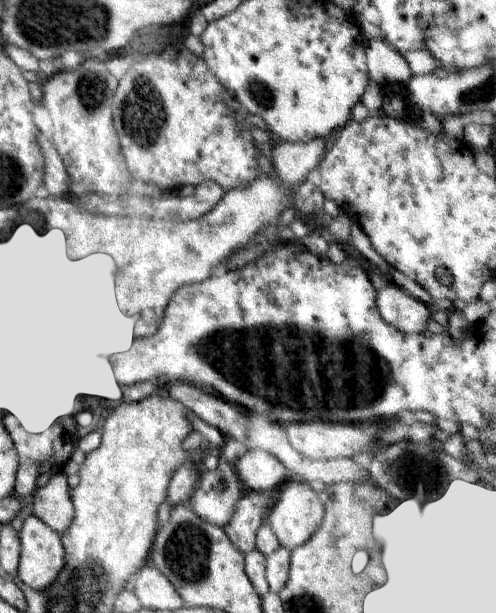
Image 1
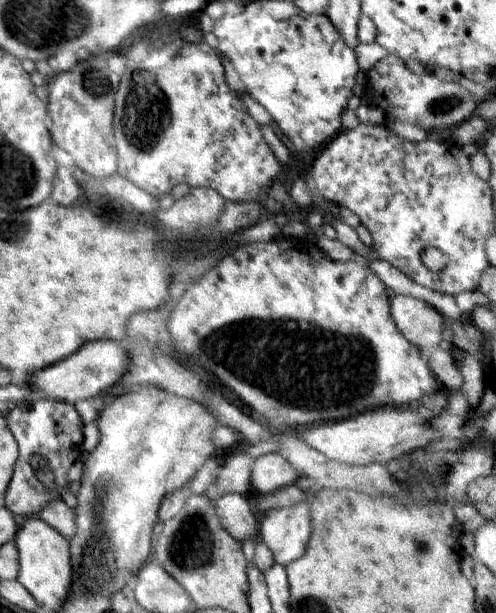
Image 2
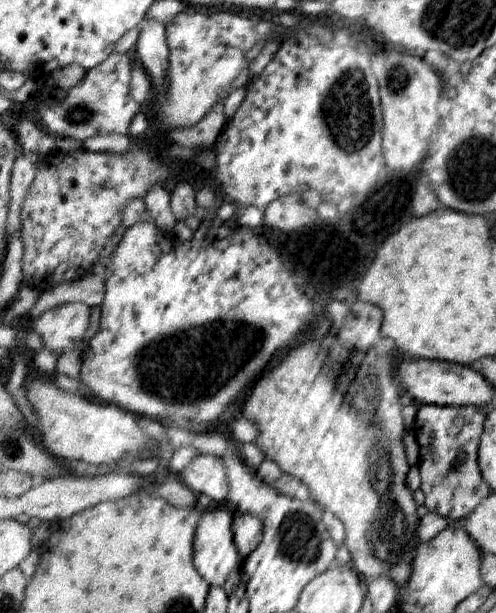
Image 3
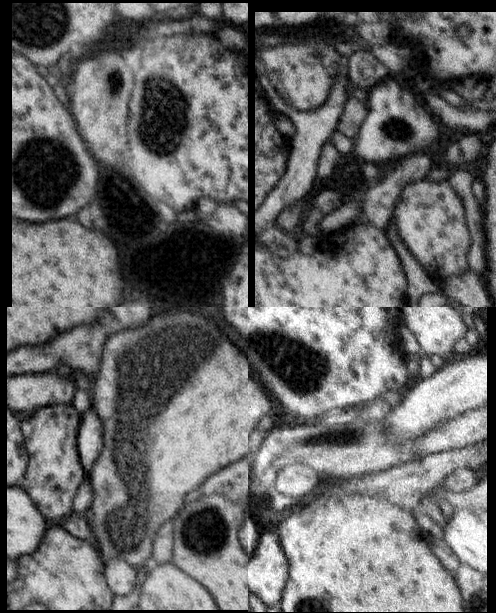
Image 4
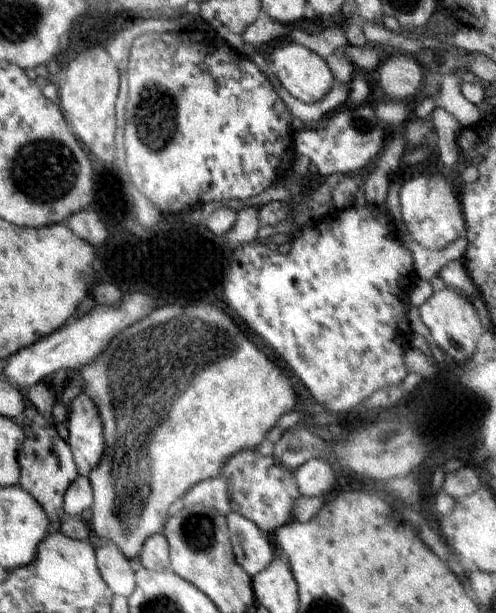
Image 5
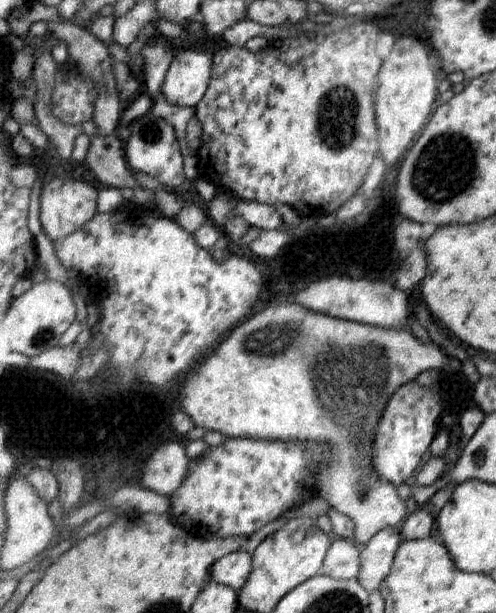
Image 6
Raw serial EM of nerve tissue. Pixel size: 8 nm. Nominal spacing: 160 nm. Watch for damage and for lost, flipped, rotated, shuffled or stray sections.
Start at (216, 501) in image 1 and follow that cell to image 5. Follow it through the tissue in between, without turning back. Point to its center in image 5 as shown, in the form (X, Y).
(253, 548)

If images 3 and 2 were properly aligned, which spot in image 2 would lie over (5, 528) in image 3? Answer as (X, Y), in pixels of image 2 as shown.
(490, 528)

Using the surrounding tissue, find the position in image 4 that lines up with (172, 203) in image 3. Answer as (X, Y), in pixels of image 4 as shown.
(330, 214)

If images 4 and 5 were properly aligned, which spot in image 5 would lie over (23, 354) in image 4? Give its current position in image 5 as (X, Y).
(16, 357)

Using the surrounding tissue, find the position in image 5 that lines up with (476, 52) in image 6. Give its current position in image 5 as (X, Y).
(19, 52)

